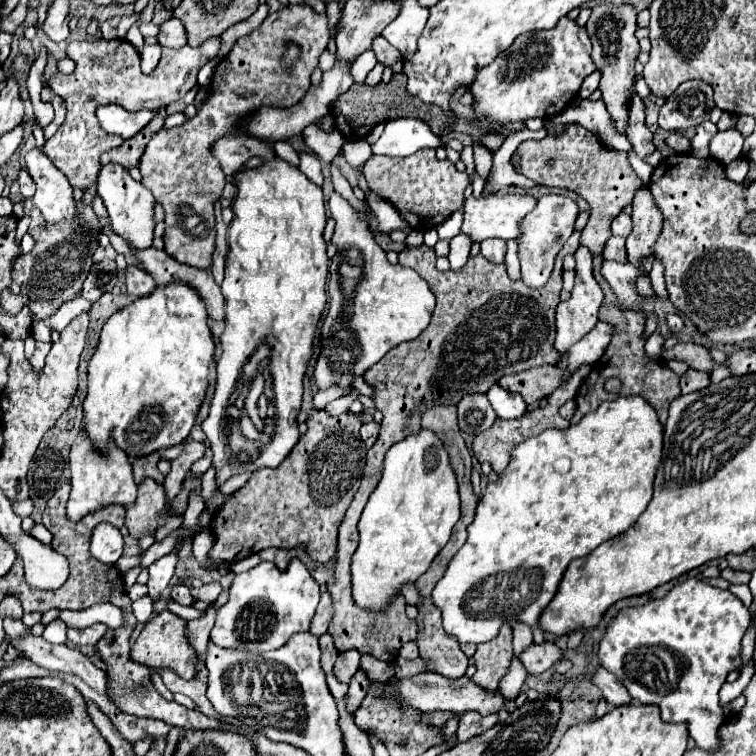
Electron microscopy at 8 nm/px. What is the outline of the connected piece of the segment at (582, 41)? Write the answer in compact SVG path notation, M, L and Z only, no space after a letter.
M566 16L550 30L536 30L518 36L508 50L476 74L476 80L470 86L476 118L512 124L538 116L544 118L548 114L560 114L578 96L582 80L594 72L590 52L592 44L586 28Z

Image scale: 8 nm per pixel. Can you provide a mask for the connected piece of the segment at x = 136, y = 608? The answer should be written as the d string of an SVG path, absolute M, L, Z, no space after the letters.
M144 596L144 598L136 600L136 602L132 604L132 612L134 612L134 616L136 616L138 622L146 624L148 618L152 616L152 612L154 612L154 602L152 602L152 598L150 598L150 596Z

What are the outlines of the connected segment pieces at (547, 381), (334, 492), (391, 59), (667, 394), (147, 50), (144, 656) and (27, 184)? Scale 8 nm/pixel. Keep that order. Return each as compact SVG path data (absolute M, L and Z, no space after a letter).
M538 366L538 368L530 368L512 376L504 376L500 378L500 386L510 390L510 392L518 392L526 404L534 404L546 396L550 396L562 382L564 378L564 370L560 370L560 366Z
M314 410L310 412L306 424L306 434L300 436L298 444L280 466L256 470L238 492L226 496L224 506L212 518L212 534L216 544L210 550L210 558L214 562L236 562L270 546L294 548L298 544L304 544L310 558L316 562L330 562L334 558L338 550L338 526L360 486L366 464L366 446L358 436L362 420L360 414L352 412L330 416L326 410Z
M378 34L378 38L374 38L372 50L374 50L378 62L382 62L386 66L394 66L394 72L402 70L402 56L400 56L400 52L382 34Z
M602 306L600 308L600 320L612 322L616 326L616 332L614 332L612 342L606 348L604 356L592 366L592 372L588 374L588 378L584 380L584 384L580 386L578 396L576 396L576 414L572 416L570 422L576 424L588 412L596 410L598 404L602 404L604 400L614 400L616 394L604 392L604 382L608 378L612 378L612 376L618 376L622 380L620 396L630 396L630 394L642 396L646 402L650 402L656 408L658 418L664 424L666 418L668 418L668 406L670 406L670 402L680 396L680 386L678 386L680 376L674 374L670 368L666 368L662 364L662 360L650 360L644 354L642 332L644 332L644 320L646 320L646 316L642 312L634 312L634 310L620 310L618 306Z
M158 44L144 46L140 58L142 58L142 72L150 74L156 68L156 64L160 62L160 58L162 58L162 46L158 46Z
M164 610L160 614L156 614L146 626L144 630L140 632L136 644L132 646L132 652L130 652L130 658L134 662L140 662L144 666L150 666L150 668L162 668L162 666L168 666L172 670L176 670L182 678L190 680L196 676L196 650L194 646L190 646L190 640L186 638L186 620Z
M26 170L20 172L20 176L18 176L18 184L20 184L20 192L22 192L24 198L32 198L32 196L34 196L36 186L34 186L34 180L30 178L30 174L28 174Z

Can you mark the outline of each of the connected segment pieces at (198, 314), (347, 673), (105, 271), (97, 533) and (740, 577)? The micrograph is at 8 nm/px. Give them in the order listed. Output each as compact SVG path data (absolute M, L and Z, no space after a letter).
M172 282L162 288L158 286L154 288L154 294L136 298L130 306L110 316L102 326L98 348L88 364L88 394L84 400L84 428L96 448L104 450L108 436L112 436L116 444L134 458L180 444L188 438L206 396L214 348L206 304L200 294L184 282Z
M346 650L338 654L338 660L334 664L334 674L338 676L340 682L348 682L356 670L360 668L360 654L358 650Z
M102 260L100 264L96 264L88 278L84 280L84 288L82 288L82 298L96 302L104 292L112 290L114 284L118 280L118 268L114 260Z
M102 522L94 528L90 552L96 560L104 564L116 564L116 560L122 556L122 548L124 548L124 540L118 528L114 528L108 522Z
M726 568L726 570L722 570L720 576L726 578L730 584L748 584L750 582L750 574L748 572L742 572L742 570Z

